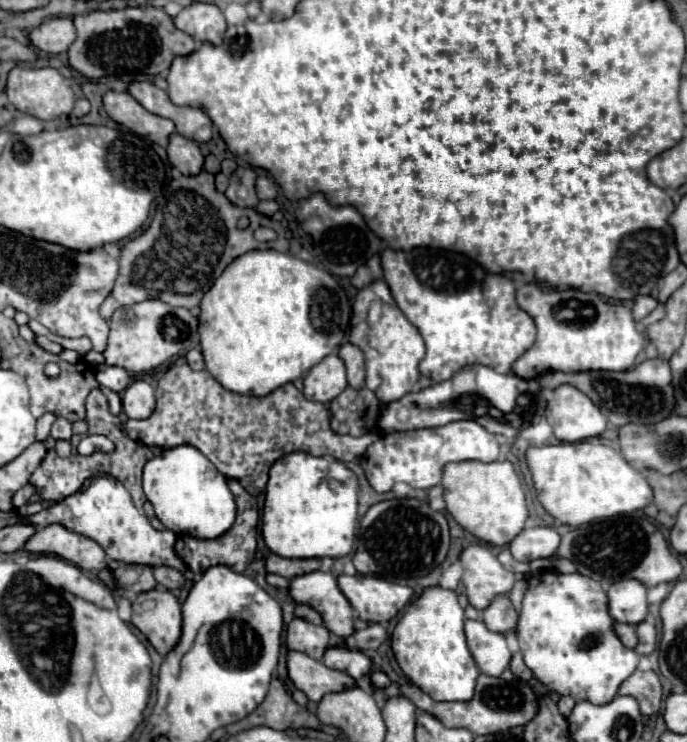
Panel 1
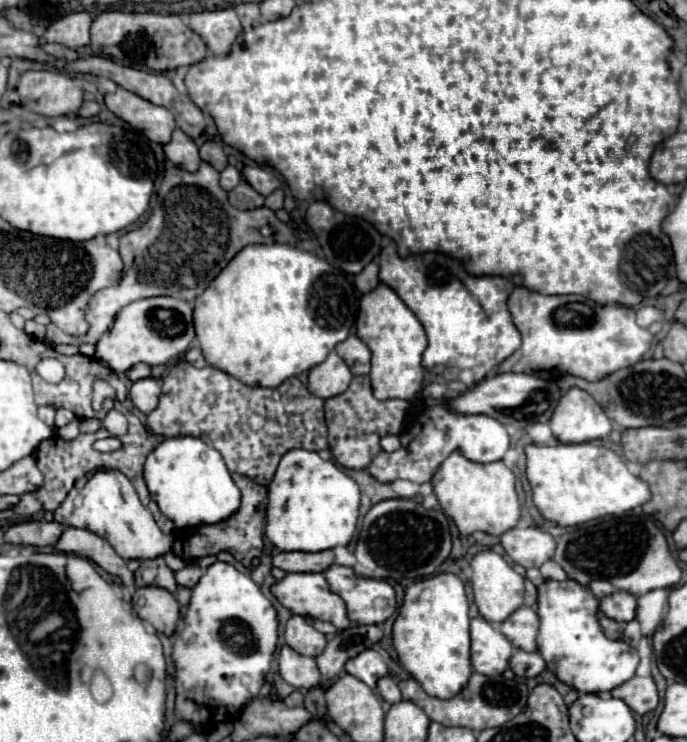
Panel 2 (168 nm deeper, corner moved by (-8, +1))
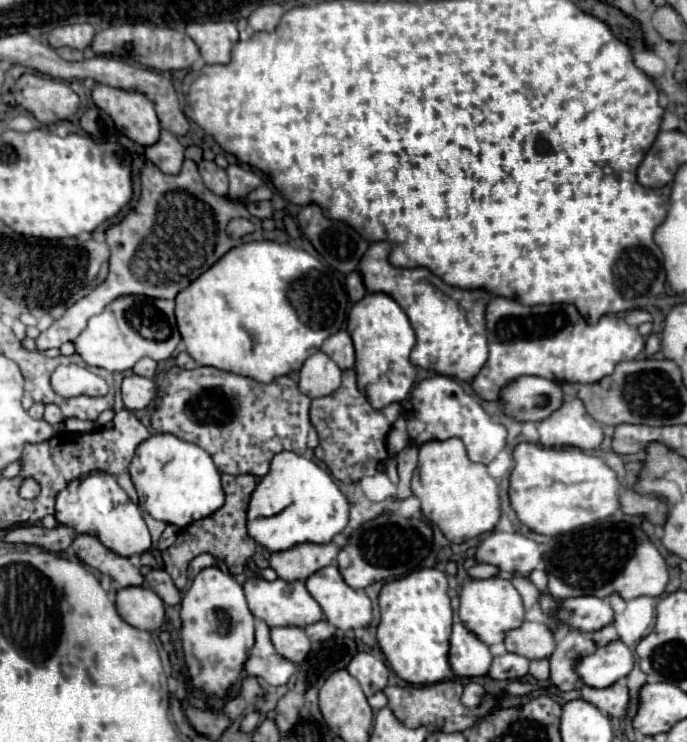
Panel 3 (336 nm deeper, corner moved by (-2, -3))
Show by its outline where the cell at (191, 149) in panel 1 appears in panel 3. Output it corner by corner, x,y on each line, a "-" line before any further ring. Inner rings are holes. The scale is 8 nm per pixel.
163,130
159,142
145,148
145,156
165,174
179,174
185,160
185,148
171,132

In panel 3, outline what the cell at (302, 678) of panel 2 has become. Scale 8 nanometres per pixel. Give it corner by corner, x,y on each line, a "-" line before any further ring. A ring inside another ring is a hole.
257,620
255,630
255,648
251,650
251,658
247,660
245,670
249,676
259,676
271,686
283,686
289,682
289,678
295,674
295,664
277,654
271,636
269,626
263,620

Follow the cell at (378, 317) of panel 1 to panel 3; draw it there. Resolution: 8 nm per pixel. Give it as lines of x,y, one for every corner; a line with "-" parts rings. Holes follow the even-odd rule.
383,292
367,294
363,300
353,304
347,330
353,338
357,354
355,370
359,390
367,394
371,406
383,408
391,402
405,400
415,384
415,366
409,362
409,354
415,346
415,332
399,304

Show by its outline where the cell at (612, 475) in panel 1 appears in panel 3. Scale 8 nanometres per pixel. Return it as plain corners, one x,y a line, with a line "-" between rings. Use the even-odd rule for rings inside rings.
521,442
515,452
509,498
519,520
539,534
565,534
621,510
617,474
593,454
579,448
543,448

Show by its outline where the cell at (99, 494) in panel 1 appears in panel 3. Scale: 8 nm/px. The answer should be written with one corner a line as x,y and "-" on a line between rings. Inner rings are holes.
93,472
85,476
77,488
77,492
69,498
69,490
63,490
57,496
57,512
55,518
59,524
75,528
77,534
91,534
103,542
111,552
119,556
145,554
151,550
151,534
141,518
139,508
129,500
117,480
107,472

